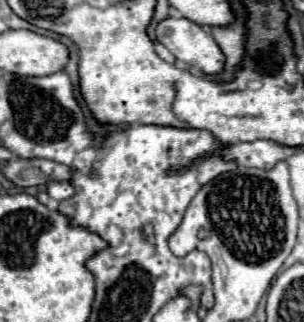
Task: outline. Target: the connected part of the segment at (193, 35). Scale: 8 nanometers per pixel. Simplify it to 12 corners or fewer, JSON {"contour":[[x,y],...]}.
{"contour":[[166,17],[156,39],[206,75],[224,55],[212,33],[186,17]]}

